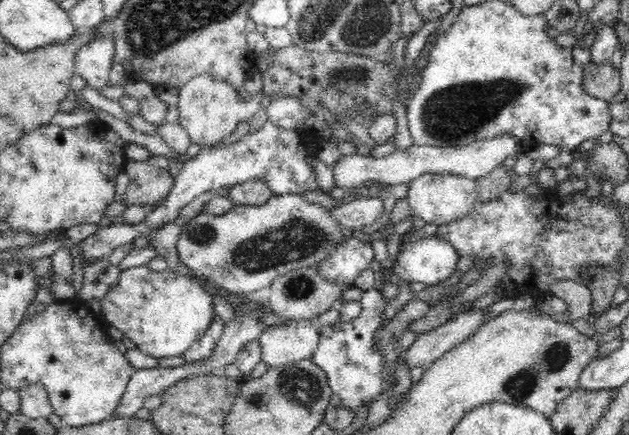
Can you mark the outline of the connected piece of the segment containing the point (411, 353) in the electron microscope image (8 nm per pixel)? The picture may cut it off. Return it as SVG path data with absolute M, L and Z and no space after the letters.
M486 309L464 311L456 319L449 320L445 325L432 329L426 334L418 335L415 342L401 353L403 363L413 369L423 363L434 362L446 351L453 349L458 343L469 339L477 328L487 325Z

